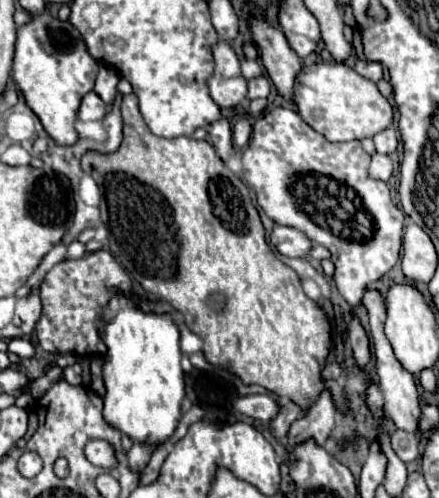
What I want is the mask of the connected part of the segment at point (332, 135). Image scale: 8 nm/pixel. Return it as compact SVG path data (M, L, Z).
M315 63L303 67L295 79L295 105L299 115L329 141L353 141L375 137L393 123L393 107L377 85L361 77L355 69L335 63Z

